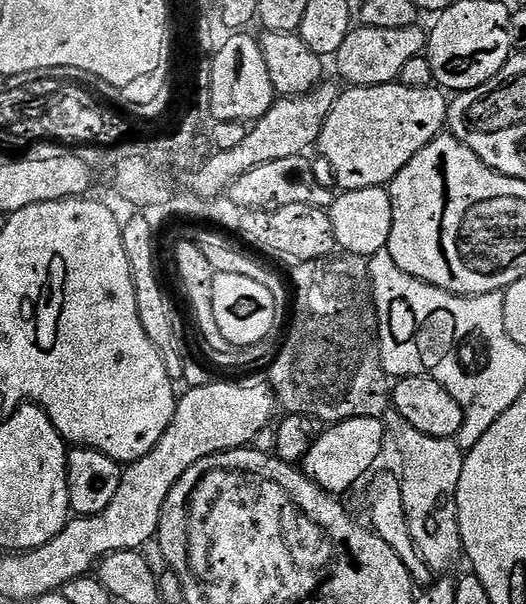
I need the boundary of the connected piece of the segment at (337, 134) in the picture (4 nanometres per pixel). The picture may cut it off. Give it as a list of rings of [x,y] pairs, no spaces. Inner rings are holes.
[[[392,83],[344,88],[333,111],[329,111],[329,119],[325,119],[325,127],[319,136],[318,152],[323,152],[324,159],[331,164],[331,169],[339,180],[340,190],[390,186],[392,179],[406,167],[409,159],[413,159],[417,151],[424,149],[434,137],[444,132],[448,104],[448,94],[439,87],[418,89],[405,87],[402,83]]]

